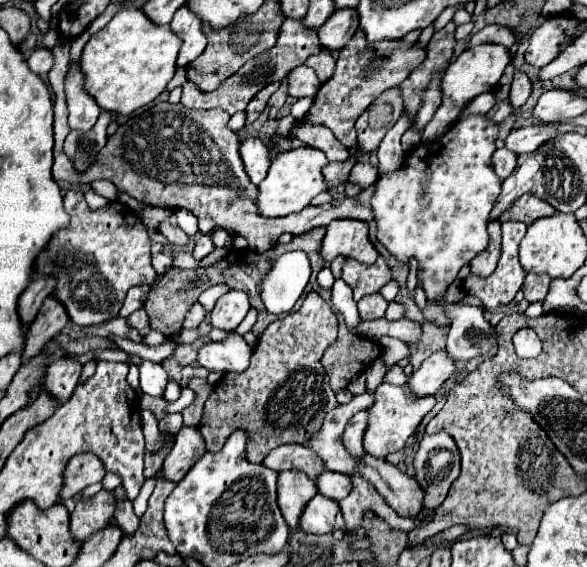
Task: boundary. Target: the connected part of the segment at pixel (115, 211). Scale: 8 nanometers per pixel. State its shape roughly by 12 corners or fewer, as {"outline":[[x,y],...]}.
{"outline":[[122,202],[90,210],[70,226],[34,260],[78,326],[118,314],[152,284],[150,238]]}

